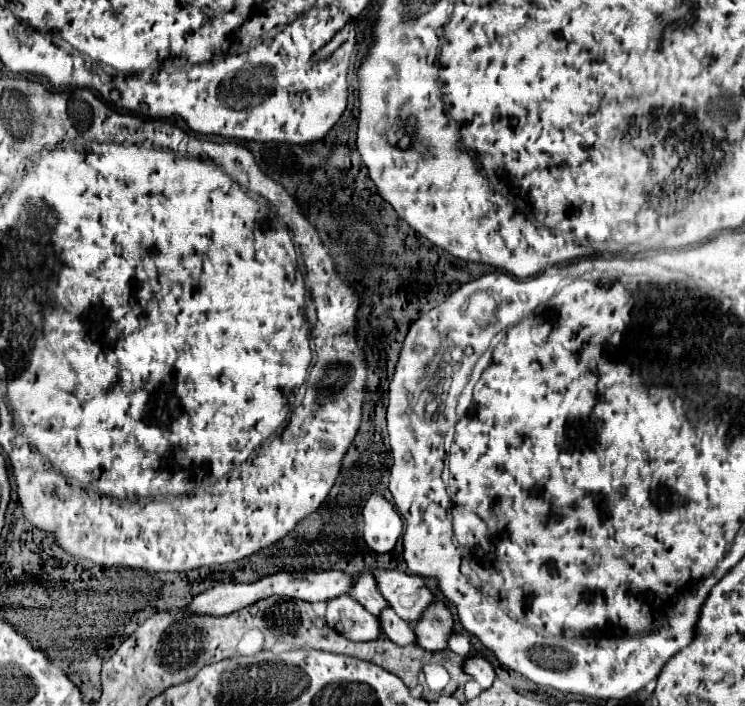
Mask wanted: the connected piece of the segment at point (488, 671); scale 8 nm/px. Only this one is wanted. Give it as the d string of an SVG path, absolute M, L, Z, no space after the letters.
M468 657L466 663L464 663L464 671L468 675L472 675L480 685L482 689L490 689L494 679L496 679L496 671L494 671L494 665L486 659L486 657Z

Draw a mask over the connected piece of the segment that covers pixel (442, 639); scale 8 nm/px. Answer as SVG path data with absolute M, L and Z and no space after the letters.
M430 605L414 629L422 649L440 653L448 649L448 639L454 635L454 617L446 605Z

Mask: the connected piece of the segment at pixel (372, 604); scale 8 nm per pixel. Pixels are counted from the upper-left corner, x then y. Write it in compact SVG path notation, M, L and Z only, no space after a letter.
M360 573L356 577L356 585L352 587L350 597L354 597L358 603L362 603L362 607L366 611L370 611L372 615L380 615L384 609L390 607L370 573Z

